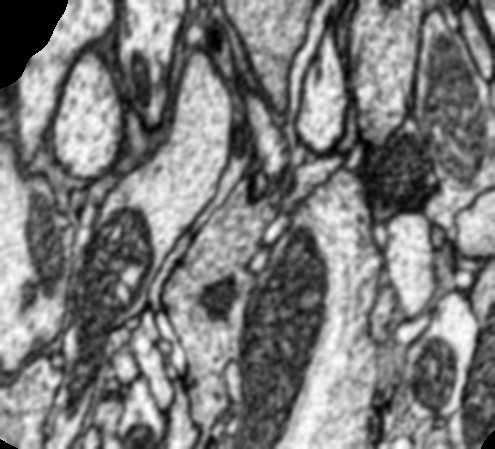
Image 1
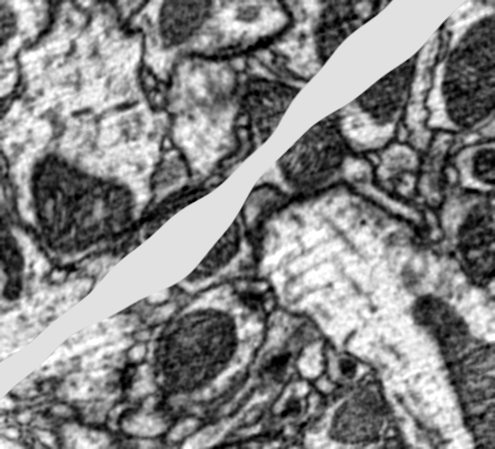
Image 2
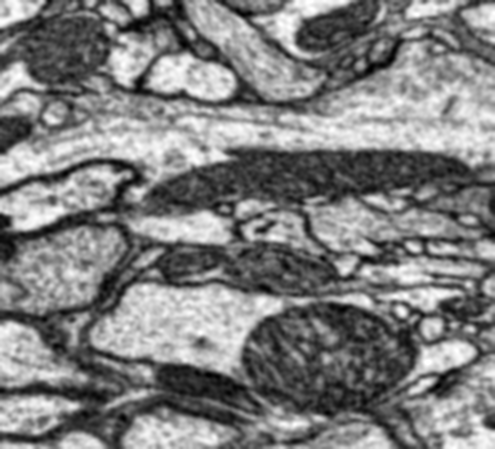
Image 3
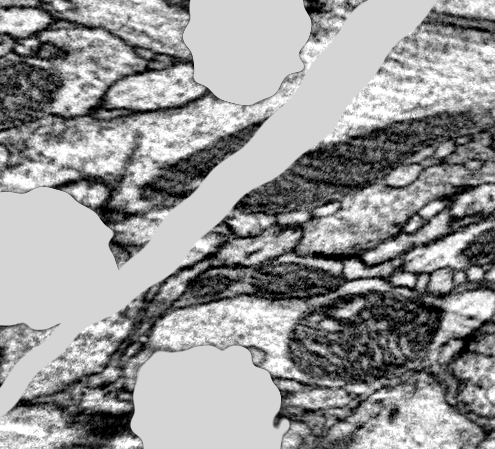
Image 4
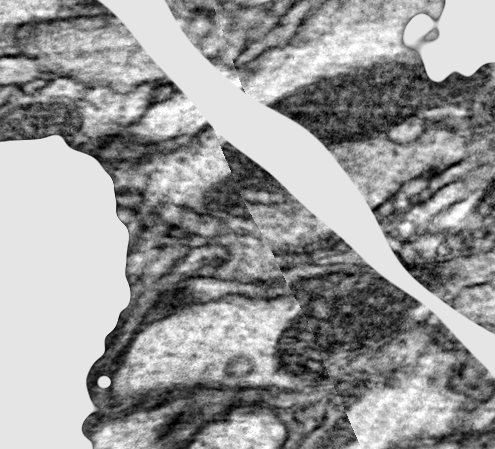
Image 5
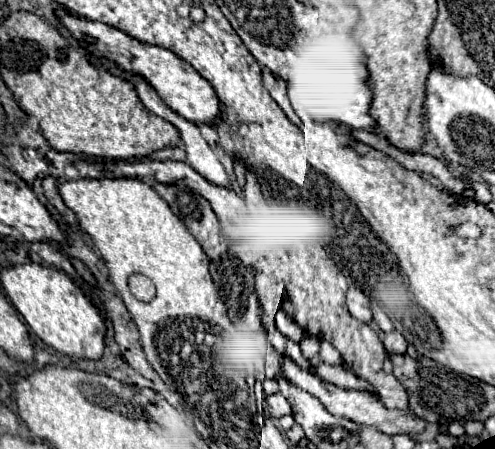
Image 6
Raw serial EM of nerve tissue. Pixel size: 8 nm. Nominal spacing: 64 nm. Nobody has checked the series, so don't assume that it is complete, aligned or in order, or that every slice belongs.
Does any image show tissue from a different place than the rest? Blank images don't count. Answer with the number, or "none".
2

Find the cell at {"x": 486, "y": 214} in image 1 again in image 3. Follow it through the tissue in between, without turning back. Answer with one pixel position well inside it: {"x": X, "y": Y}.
{"x": 261, "y": 66}

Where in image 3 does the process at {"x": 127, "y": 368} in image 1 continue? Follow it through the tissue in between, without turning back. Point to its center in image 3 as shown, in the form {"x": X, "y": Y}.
{"x": 432, "y": 327}

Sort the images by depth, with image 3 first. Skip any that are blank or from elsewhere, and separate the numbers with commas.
3, 4, 6, 5, 1

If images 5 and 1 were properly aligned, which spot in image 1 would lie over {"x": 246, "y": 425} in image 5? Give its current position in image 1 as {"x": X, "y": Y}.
{"x": 98, "y": 143}

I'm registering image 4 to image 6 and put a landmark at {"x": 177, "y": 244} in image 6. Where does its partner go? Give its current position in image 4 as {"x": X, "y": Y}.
{"x": 225, "y": 310}

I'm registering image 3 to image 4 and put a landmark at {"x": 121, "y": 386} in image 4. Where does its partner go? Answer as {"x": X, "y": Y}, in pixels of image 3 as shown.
{"x": 85, "y": 338}

